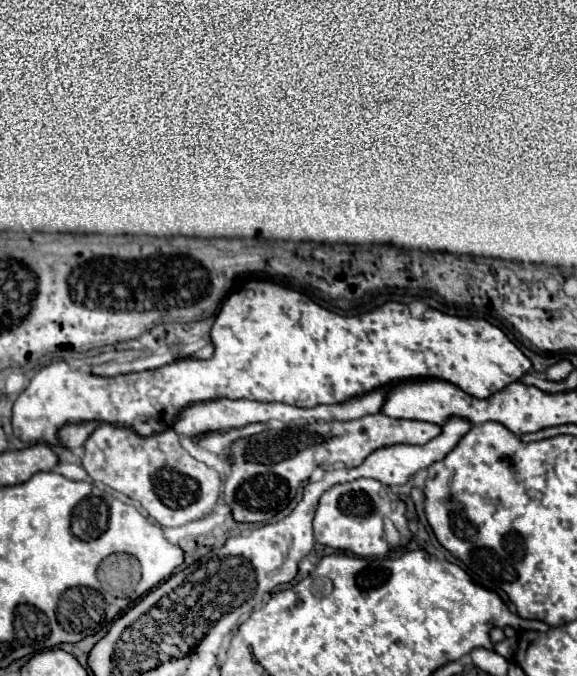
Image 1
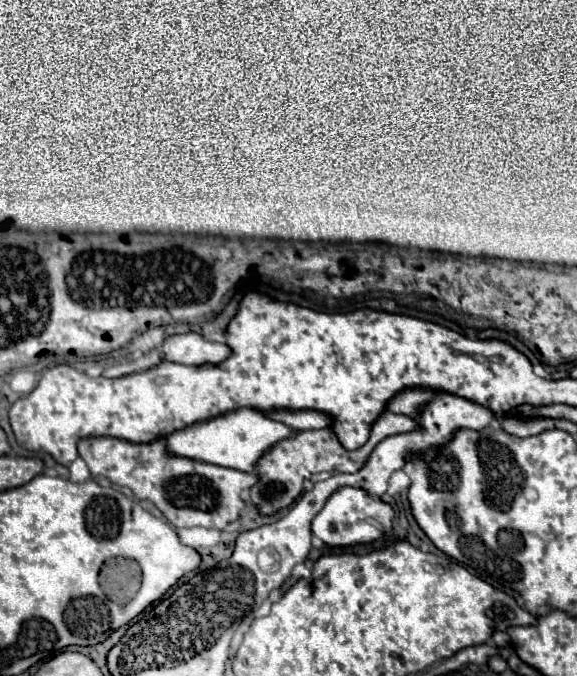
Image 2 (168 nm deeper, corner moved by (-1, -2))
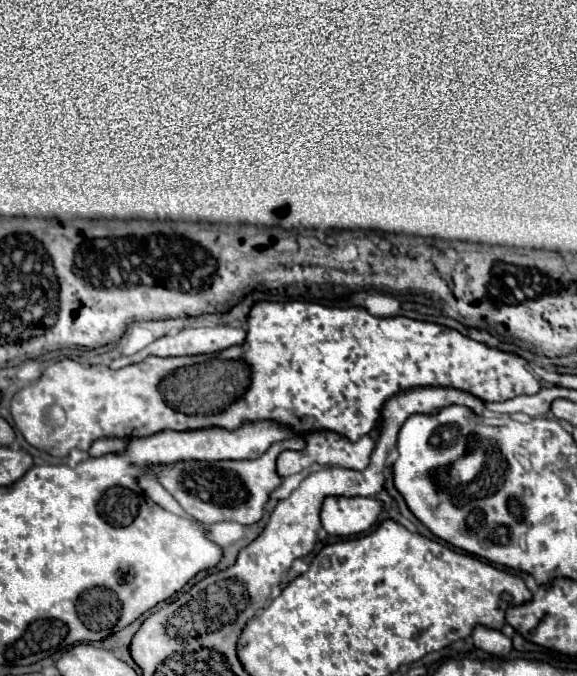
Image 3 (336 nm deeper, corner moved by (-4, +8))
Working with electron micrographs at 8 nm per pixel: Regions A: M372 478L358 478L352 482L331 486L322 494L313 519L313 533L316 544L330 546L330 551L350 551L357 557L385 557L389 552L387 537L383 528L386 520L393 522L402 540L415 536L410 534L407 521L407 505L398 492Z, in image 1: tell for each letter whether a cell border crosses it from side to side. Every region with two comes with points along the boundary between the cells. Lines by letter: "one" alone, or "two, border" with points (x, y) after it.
A: one

